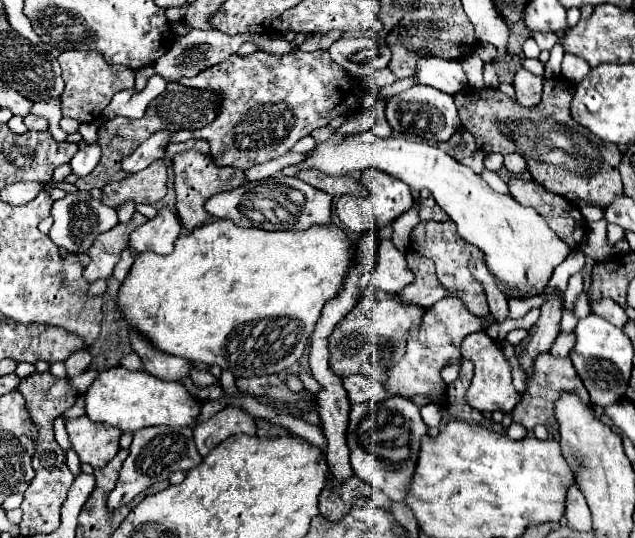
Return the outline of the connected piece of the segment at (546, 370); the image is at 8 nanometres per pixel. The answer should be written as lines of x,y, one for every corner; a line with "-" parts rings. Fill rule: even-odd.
543,353
539,355
535,361
533,361
533,367
531,367
531,375
527,377
527,391
523,393
523,399
521,399
521,405
517,409
521,409
521,415
523,417
513,417
513,423
519,423
523,425
529,433
533,433
533,429
537,425
543,425
547,427
549,435
555,435
559,431
559,423
555,419
555,401
559,399
559,395
563,393
575,393
583,403
589,403
589,393
587,389
583,387
579,375
575,373
573,369
573,363
569,357
565,359
557,359
549,353
-
533,415
533,417
529,417
-
551,415
551,417
549,417

